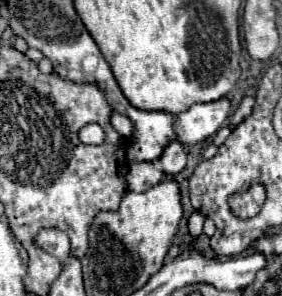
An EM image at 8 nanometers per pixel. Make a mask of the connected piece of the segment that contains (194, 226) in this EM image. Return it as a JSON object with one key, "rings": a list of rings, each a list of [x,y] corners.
{"rings":[[[197,211],[189,217],[189,233],[191,233],[193,239],[197,239],[203,233],[203,221],[205,221],[205,217]]]}

